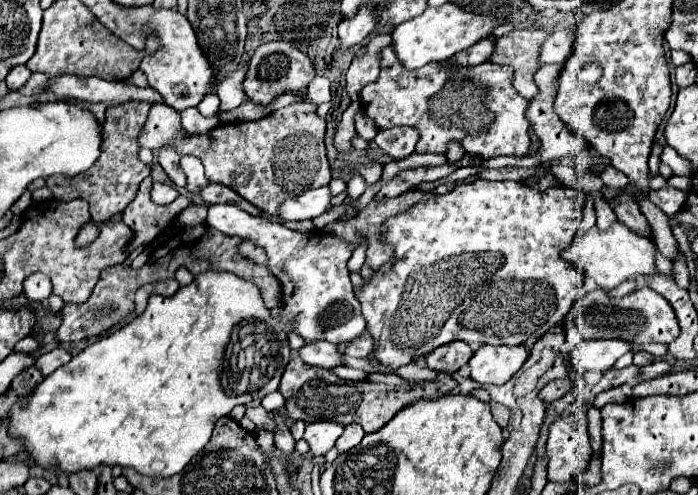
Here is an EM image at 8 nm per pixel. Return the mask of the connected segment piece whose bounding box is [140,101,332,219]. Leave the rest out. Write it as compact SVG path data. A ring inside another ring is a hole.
M310 101L292 103L270 113L270 117L262 117L262 121L218 125L206 135L188 135L186 139L178 139L176 135L180 127L180 115L176 109L164 105L164 102L155 103L140 133L140 145L162 149L172 143L180 155L200 157L208 181L236 189L236 193L272 219L278 219L280 205L288 197L298 197L312 187L328 185L332 179L324 147L326 121L316 115L316 105Z

